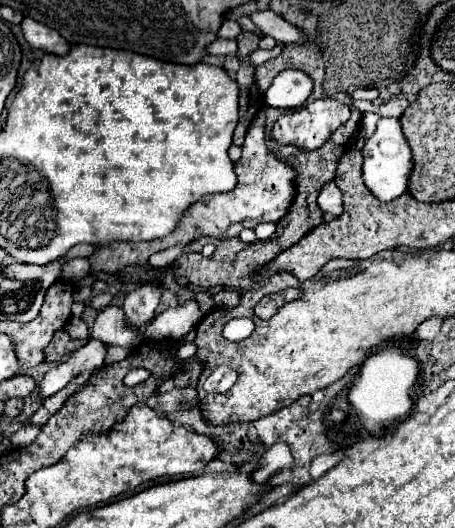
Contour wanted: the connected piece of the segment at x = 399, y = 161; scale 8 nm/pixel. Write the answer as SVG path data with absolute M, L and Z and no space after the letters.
M381 118L377 122L375 134L371 138L365 138L365 146L361 152L363 152L363 180L379 200L389 202L407 190L409 176L413 172L413 156L401 132L399 118Z

